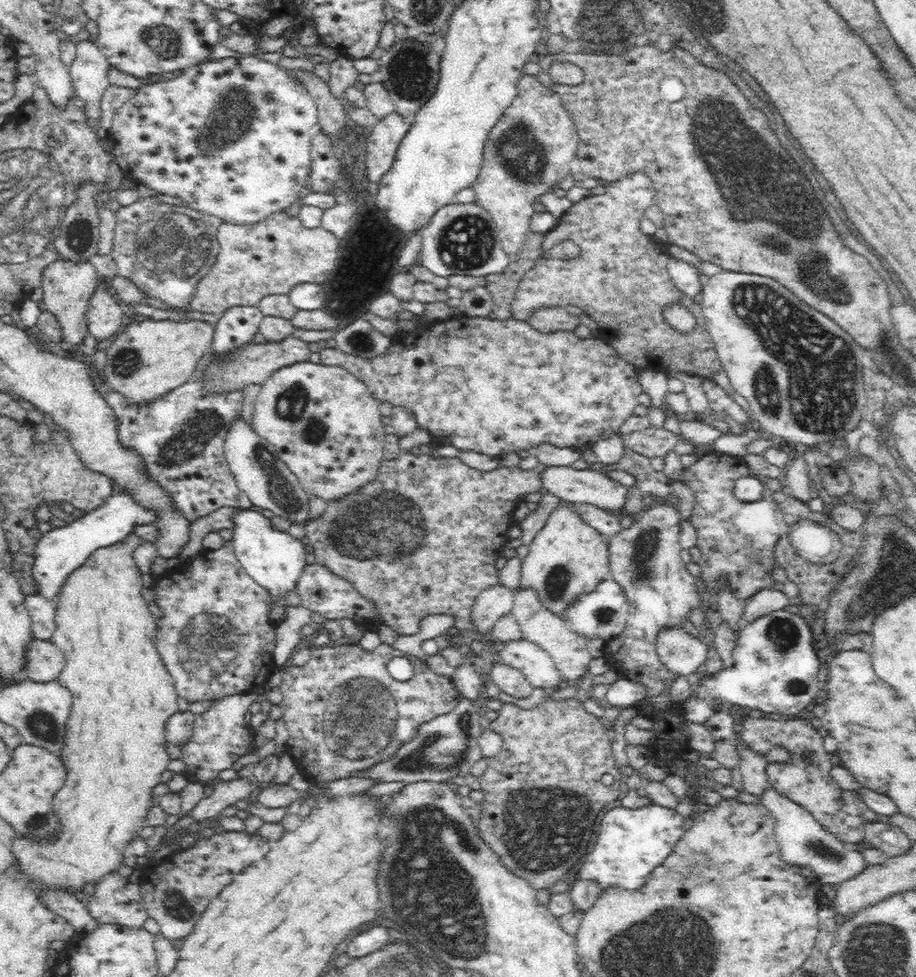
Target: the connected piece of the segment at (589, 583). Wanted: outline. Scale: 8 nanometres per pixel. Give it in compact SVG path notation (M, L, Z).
M561 501L548 516L546 524L533 536L532 542L527 546L527 555L522 561L522 587L536 587L542 603L548 609L561 616L563 610L583 592L592 592L599 582L610 578L608 534L600 533L598 529L584 521L578 513L576 503Z

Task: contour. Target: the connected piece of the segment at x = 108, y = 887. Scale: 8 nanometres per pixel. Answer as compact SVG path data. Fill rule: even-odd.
M116 870L99 879L96 890L84 905L98 925L120 923L142 927L149 917L139 884L133 884Z

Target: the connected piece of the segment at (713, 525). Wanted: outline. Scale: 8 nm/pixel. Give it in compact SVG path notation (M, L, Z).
M709 451L681 472L680 481L693 492L695 500L688 519L696 528L697 547L701 552L698 562L701 568L700 585L713 596L718 594L716 578L720 576L728 577L734 593L744 600L758 589L776 586L770 575L775 568L773 548L780 536L784 536L785 518L768 488L764 489L762 500L756 502L740 502L735 497L734 483L748 475L750 470L742 457L715 451Z

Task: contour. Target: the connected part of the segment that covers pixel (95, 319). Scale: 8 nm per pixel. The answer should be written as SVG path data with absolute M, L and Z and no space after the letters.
M98 287L90 297L86 314L89 333L97 340L114 337L122 327L124 310L112 291Z

